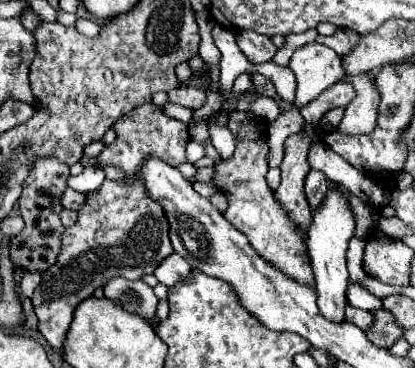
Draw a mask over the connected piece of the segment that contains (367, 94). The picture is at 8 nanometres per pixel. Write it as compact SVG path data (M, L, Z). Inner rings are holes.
M356 75L348 79L356 87L356 97L354 101L346 107L344 119L340 121L338 129L342 133L350 135L360 135L360 133L370 133L376 123L376 113L378 113L378 87L374 87L374 81L370 75Z

